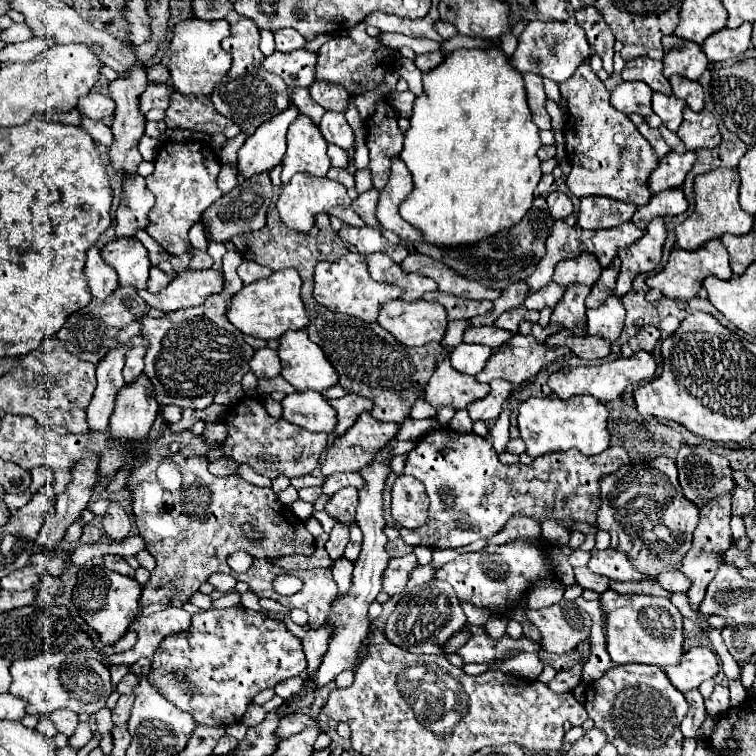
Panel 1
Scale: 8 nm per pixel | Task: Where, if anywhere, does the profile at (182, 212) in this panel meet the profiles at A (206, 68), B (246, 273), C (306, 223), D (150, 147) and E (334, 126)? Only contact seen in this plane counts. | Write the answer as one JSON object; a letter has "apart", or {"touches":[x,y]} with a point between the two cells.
{"A":"apart","B":"apart","C":"apart","D":{"touches":[157,153]},"E":"apart"}

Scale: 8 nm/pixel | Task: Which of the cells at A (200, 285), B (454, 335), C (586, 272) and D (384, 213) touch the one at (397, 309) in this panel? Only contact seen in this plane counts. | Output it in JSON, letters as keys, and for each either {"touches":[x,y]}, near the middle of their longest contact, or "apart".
{"A":"apart","B":{"touches":[445,331]},"C":"apart","D":"apart"}

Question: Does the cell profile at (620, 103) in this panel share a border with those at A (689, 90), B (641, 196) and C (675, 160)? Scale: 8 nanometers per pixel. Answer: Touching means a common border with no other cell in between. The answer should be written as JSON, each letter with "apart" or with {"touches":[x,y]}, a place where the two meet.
{"A":"apart","B":{"touches":[615,107]},"C":"apart"}

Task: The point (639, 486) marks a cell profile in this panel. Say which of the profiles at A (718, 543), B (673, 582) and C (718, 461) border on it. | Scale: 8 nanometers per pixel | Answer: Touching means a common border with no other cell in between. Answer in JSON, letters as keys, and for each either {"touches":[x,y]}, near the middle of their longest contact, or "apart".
{"A":{"touches":[692,539]},"B":{"touches":[666,571]},"C":{"touches":[681,487]}}

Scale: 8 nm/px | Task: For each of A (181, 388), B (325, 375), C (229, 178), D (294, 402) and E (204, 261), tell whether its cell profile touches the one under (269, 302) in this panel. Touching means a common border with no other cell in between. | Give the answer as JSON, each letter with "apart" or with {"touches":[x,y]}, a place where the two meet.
{"A":{"touches":[233,324]},"B":{"touches":[291,330]},"C":"apart","D":"apart","E":"apart"}

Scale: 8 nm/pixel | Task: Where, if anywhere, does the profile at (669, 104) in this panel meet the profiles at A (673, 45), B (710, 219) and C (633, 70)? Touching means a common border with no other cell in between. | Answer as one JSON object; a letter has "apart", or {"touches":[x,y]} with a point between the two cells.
{"A":"apart","B":"apart","C":{"touches":[662,93]}}

